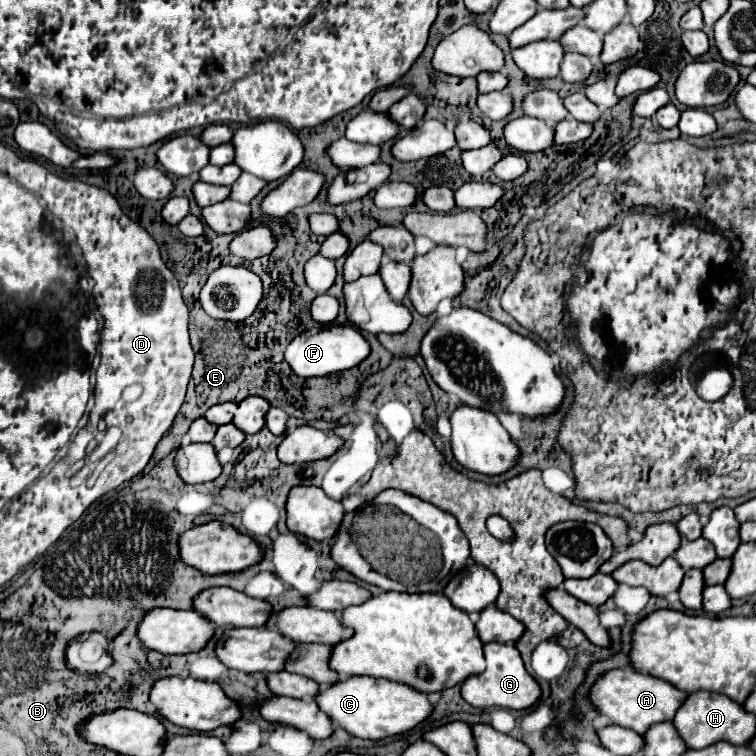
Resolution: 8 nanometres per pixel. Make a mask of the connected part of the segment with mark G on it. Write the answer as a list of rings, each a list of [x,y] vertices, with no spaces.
[[[488,643],[484,647],[486,655],[486,671],[480,675],[472,675],[462,683],[462,697],[476,709],[492,709],[492,707],[502,707],[502,709],[528,709],[534,703],[538,703],[542,689],[536,683],[536,679],[526,671],[522,657],[518,649],[508,643]]]

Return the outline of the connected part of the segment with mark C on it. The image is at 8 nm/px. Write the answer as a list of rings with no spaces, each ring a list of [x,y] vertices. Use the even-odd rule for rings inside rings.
[[[350,677],[324,689],[316,695],[316,701],[322,711],[328,711],[328,717],[334,725],[350,731],[360,739],[386,739],[400,733],[408,733],[434,711],[434,705],[428,701],[426,693],[420,693],[404,683],[390,679],[372,679],[372,677]]]

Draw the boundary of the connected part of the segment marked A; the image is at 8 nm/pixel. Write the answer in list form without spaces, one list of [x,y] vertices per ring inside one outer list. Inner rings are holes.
[[[614,669],[614,671],[604,673],[590,693],[590,699],[598,707],[600,715],[606,715],[612,719],[614,725],[632,729],[640,735],[644,735],[644,731],[648,731],[652,723],[672,721],[678,707],[684,703],[686,697],[688,697],[686,691],[676,689],[664,679],[656,679],[652,675],[644,675],[632,669]]]

